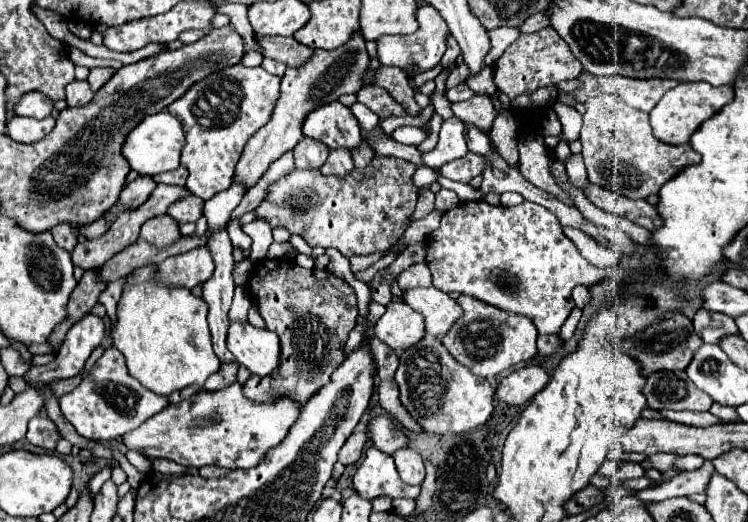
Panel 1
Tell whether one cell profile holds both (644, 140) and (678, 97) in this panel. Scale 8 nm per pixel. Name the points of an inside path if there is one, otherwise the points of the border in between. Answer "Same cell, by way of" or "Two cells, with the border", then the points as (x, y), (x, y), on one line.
Two cells, with the border (650, 113), (650, 123), (652, 126), (653, 134), (659, 140), (661, 140), (661, 142), (666, 142), (667, 144), (678, 146), (689, 146)

